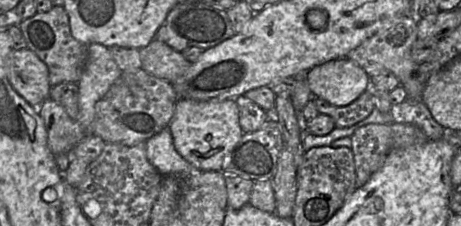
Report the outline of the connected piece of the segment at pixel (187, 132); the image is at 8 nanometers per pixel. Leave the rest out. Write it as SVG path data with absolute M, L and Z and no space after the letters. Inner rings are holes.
M179 98L169 128L176 151L194 167L206 171L223 171L229 154L244 134L239 123L239 109L235 99L201 101Z

